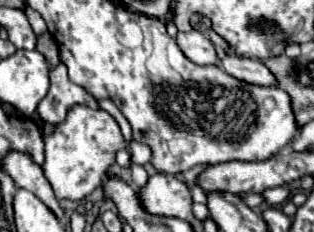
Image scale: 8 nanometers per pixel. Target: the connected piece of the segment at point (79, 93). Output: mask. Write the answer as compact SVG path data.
M58 64L50 72L50 90L44 96L44 100L38 104L38 114L48 124L60 124L64 122L68 110L74 104L98 108L98 102L82 86L68 80L66 66Z

